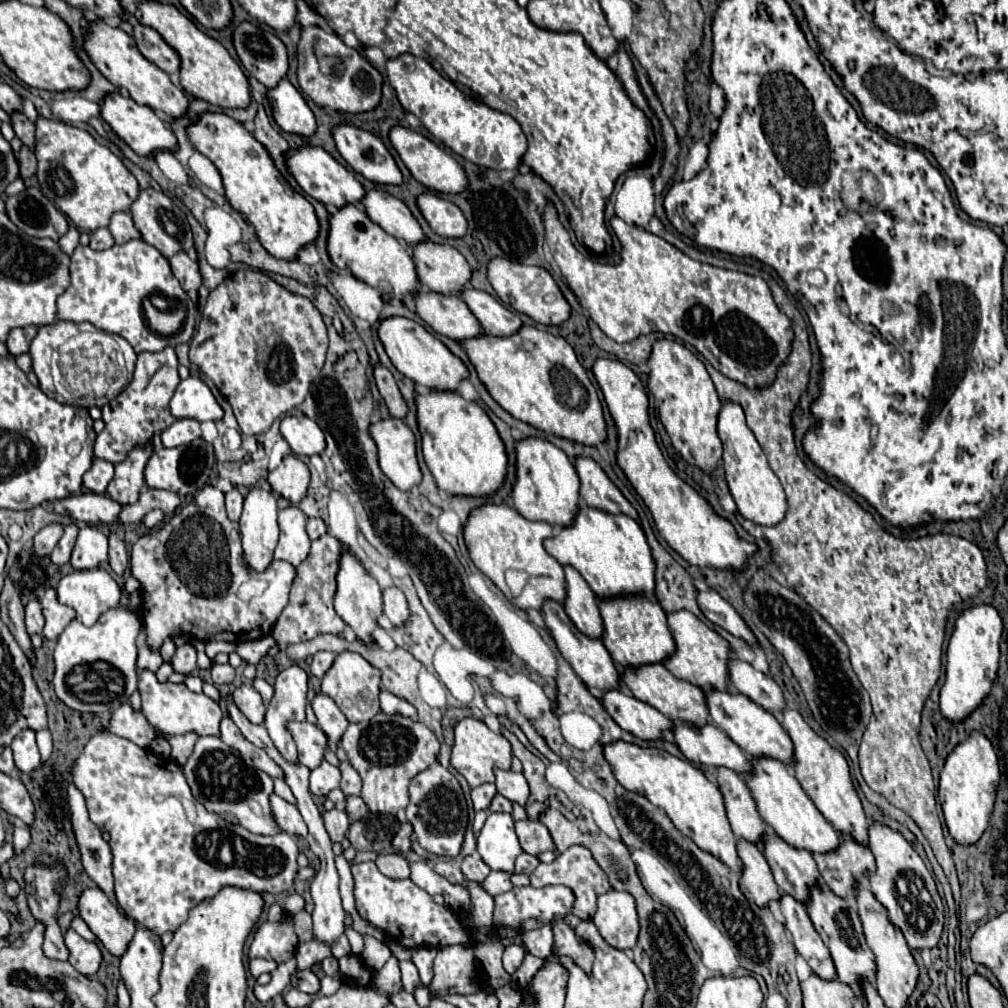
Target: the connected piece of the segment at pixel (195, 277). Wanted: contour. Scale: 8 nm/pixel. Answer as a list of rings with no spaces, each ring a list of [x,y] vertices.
[[[177,253],[169,259],[169,265],[171,265],[171,271],[173,275],[179,279],[181,287],[191,293],[191,291],[199,291],[201,287],[201,273],[199,273],[199,265],[187,257],[187,253]]]

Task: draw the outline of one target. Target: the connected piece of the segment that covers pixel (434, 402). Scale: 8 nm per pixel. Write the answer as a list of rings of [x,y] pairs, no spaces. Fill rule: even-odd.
[[[455,391],[415,393],[417,425],[421,431],[423,457],[437,485],[447,495],[491,495],[505,479],[507,455],[503,441],[489,415]]]

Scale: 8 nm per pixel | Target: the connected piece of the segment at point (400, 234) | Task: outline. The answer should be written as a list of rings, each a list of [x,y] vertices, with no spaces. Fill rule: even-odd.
[[[367,189],[361,199],[361,205],[367,217],[395,239],[403,239],[409,245],[425,239],[419,223],[415,221],[407,205],[395,199],[393,195],[379,189]]]

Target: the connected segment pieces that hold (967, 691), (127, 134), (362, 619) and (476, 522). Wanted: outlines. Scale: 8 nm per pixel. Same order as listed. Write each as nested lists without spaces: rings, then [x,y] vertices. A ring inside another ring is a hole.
[[[975,605],[959,613],[953,635],[947,647],[947,669],[945,685],[941,687],[941,713],[947,719],[961,721],[969,715],[989,693],[997,667],[999,667],[999,641],[1003,633],[1003,621],[993,605]]]
[[[107,93],[107,97],[103,97],[101,119],[105,123],[109,123],[113,133],[117,133],[137,155],[151,155],[159,149],[169,149],[171,151],[177,145],[177,139],[175,139],[173,131],[167,127],[167,123],[163,123],[155,115],[155,111],[151,107],[139,105],[131,97],[125,97],[121,93]]]
[[[345,553],[341,557],[341,567],[339,567],[339,573],[337,573],[335,611],[355,631],[355,635],[361,643],[367,643],[367,645],[373,643],[373,631],[379,627],[377,621],[383,615],[381,601],[383,601],[383,595],[379,591],[379,585],[375,581],[375,577],[363,569],[363,565],[359,563],[357,557]]]
[[[485,503],[469,513],[469,519],[463,529],[463,539],[469,551],[469,559],[473,565],[485,573],[503,593],[509,601],[513,601],[519,609],[541,609],[541,603],[545,599],[555,599],[563,603],[565,599],[565,579],[563,579],[563,567],[559,561],[553,561],[549,553],[543,549],[543,539],[553,537],[553,527],[543,521],[529,521],[521,517],[513,507],[505,503]],[[507,569],[519,569],[529,575],[525,589],[519,597],[513,597],[507,583],[505,583],[505,571]]]

